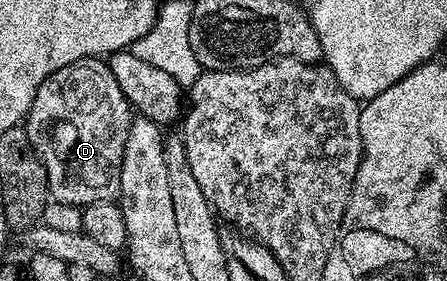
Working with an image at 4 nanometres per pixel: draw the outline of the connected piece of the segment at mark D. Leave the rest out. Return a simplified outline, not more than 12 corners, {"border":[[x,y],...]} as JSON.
{"border":[[103,57],[46,76],[26,119],[56,202],[119,195],[134,111]]}

